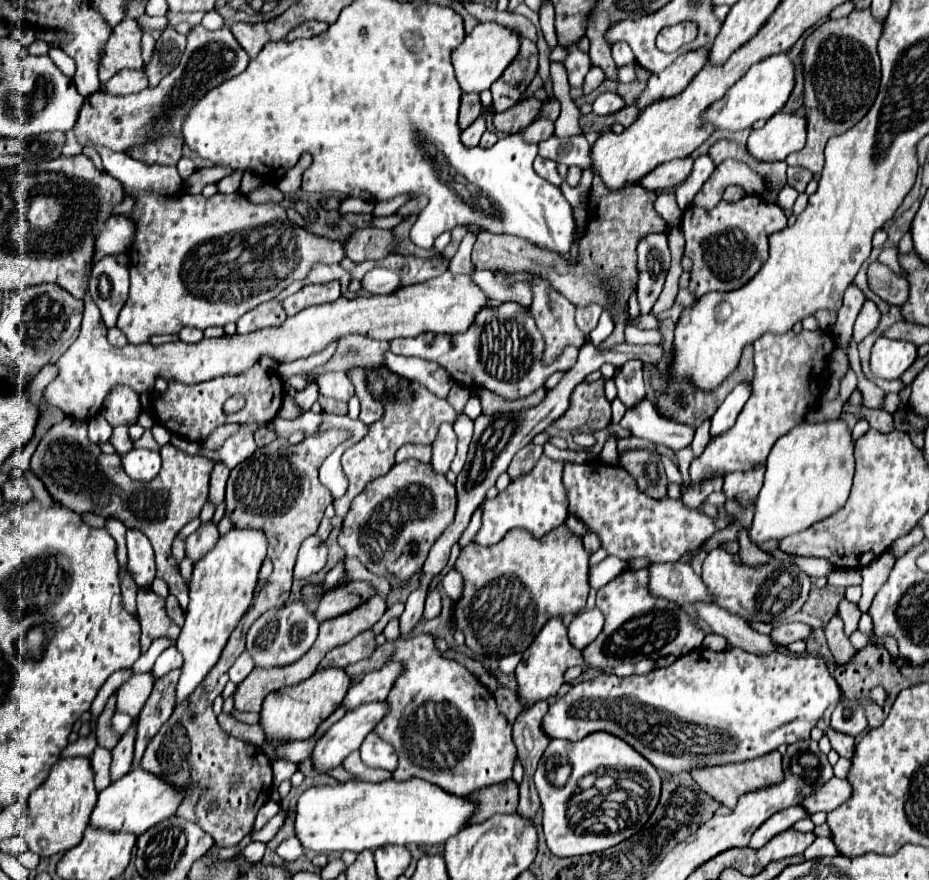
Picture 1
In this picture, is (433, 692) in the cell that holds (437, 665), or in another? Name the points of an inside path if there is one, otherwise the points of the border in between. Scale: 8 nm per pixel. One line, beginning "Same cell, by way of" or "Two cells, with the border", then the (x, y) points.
Same cell, by way of (427, 687)

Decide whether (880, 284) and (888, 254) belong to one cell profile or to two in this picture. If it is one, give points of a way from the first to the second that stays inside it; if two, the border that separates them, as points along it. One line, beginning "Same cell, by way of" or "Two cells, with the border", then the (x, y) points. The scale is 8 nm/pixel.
Two cells, with the border (877, 260), (881, 263), (884, 263), (885, 265), (888, 265), (888, 267), (890, 267), (892, 271), (897, 273), (897, 275), (902, 275), (906, 278)

